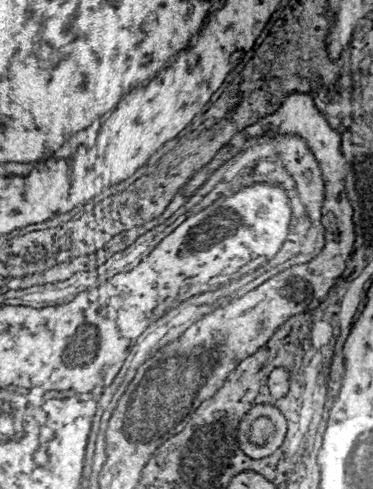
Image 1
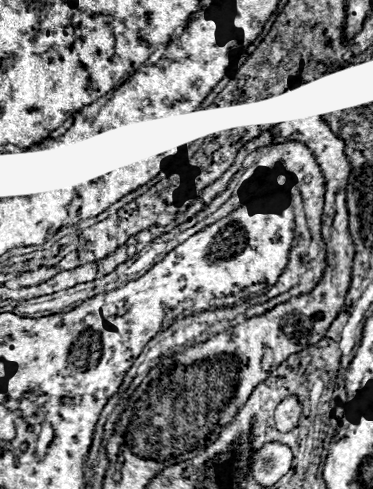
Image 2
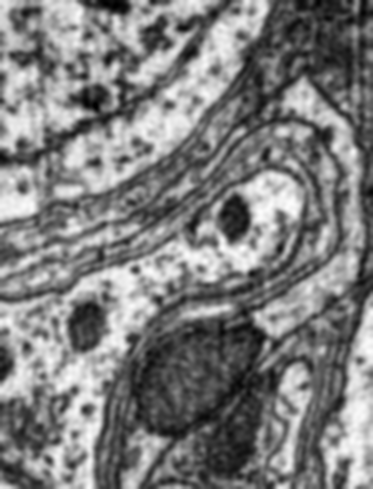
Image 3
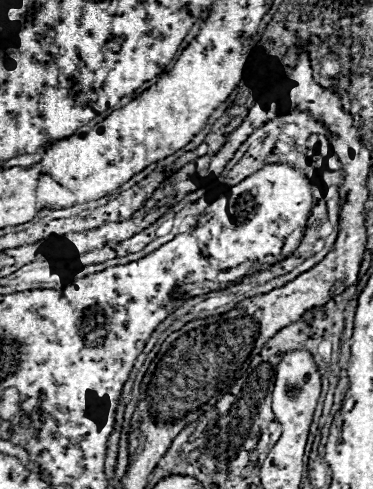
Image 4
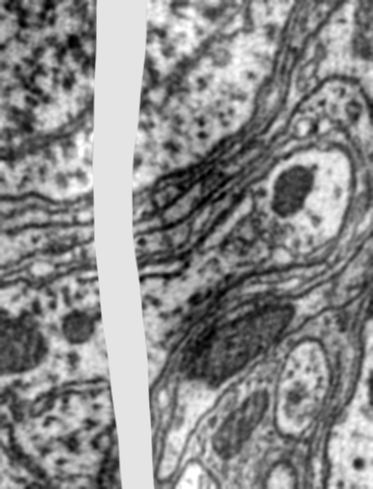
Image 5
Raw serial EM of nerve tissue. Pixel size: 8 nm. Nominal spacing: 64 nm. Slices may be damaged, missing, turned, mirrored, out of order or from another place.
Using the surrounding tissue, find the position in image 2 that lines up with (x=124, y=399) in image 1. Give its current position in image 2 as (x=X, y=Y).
(x=124, y=410)

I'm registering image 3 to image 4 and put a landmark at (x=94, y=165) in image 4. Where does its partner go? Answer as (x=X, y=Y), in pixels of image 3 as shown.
(x=100, y=164)

